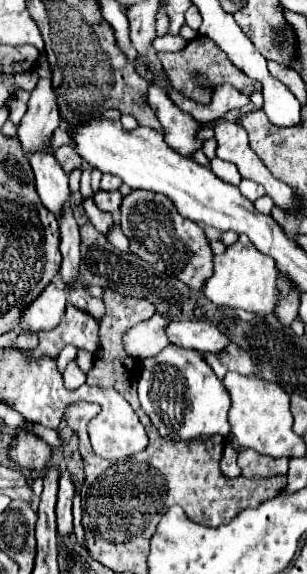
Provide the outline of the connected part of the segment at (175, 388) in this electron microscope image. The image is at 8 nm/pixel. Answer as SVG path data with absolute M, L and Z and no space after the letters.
M170 343L158 355L144 359L138 381L138 397L142 409L150 415L162 437L188 441L214 433L228 437L230 433L230 395L222 381L214 375L212 367L194 349L184 349Z

